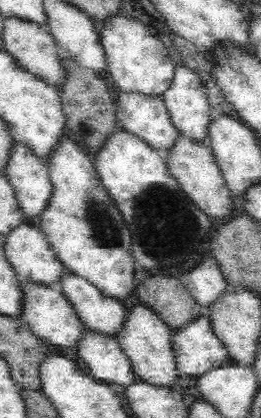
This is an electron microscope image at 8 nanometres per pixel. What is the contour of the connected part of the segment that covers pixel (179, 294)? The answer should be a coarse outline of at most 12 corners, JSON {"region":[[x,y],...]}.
{"region":[[153,275],[137,299],[176,330],[203,313],[175,277]]}

